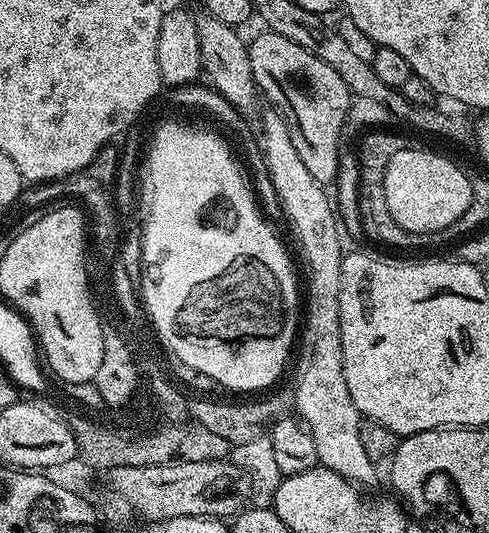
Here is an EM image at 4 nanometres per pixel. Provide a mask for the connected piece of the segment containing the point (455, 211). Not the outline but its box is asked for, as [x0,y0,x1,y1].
[384,145,472,236]

